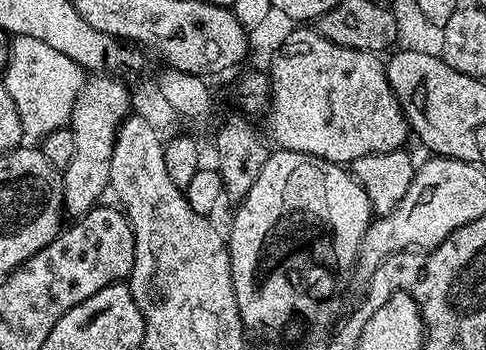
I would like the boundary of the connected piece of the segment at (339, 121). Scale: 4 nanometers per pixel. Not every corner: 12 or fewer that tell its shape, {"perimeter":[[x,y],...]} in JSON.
{"perimeter":[[292,31],[266,135],[348,165],[401,150],[408,118],[377,52]]}

